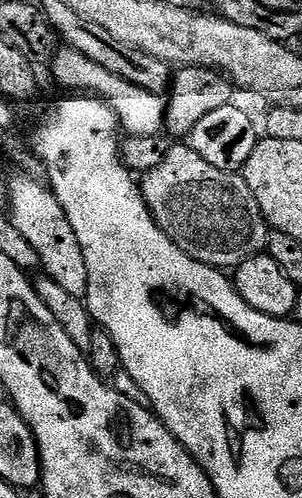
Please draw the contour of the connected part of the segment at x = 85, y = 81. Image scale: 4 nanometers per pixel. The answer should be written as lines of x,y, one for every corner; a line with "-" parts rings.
67,47
55,50
50,61
51,65
57,83
68,88
65,90
75,91
80,95
99,97
101,101
108,102
109,107
120,119
121,130
127,136
161,135
165,132
164,110
166,105
157,94
146,91
142,87
106,71
106,67
98,67
98,63
94,63
94,59
86,59
86,55

